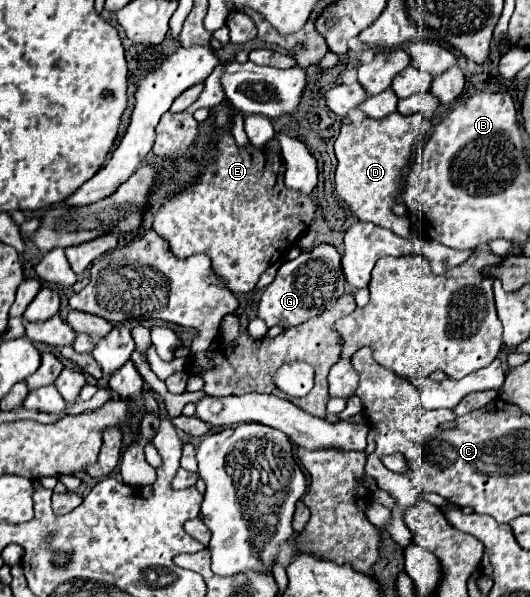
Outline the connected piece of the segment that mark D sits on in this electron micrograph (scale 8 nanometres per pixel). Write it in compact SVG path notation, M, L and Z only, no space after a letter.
M398 112L390 114L384 120L364 118L362 124L344 124L340 134L334 142L338 166L336 166L336 194L338 200L344 202L358 220L374 222L378 226L390 228L398 236L410 238L412 224L408 216L396 216L392 206L400 190L404 188L404 168L410 164L412 146L418 142L420 136L432 130L432 122L426 120L422 114L402 116Z

